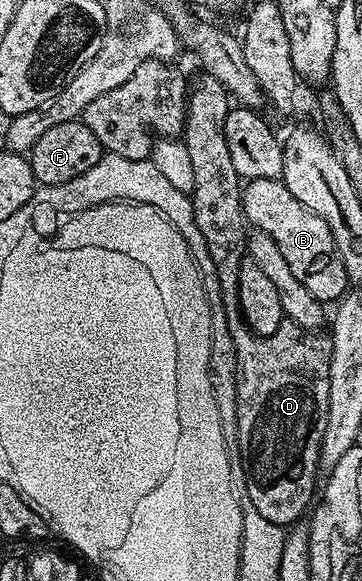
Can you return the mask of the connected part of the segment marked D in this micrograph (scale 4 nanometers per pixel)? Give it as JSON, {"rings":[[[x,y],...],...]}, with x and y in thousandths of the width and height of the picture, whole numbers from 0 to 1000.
{"rings":[[[566,124],[550,126],[550,129],[550,134],[541,136],[539,141],[528,139],[519,148],[508,243],[525,263],[530,289],[541,301],[541,317],[536,318],[536,332],[530,336],[536,363],[541,365],[541,392],[552,392],[552,406],[564,406],[564,413],[575,420],[575,441],[586,441],[586,454],[597,460],[597,482],[608,482],[608,509],[619,523],[619,544],[630,551],[630,565],[641,571],[641,585],[652,592],[652,613],[657,614],[652,730],[657,731],[657,762],[663,764],[663,778],[669,780],[669,799],[680,806],[680,845],[696,861],[696,867],[707,867],[707,881],[718,881],[718,888],[729,888],[729,895],[751,895],[751,902],[762,902],[782,909],[798,909],[837,890],[834,883],[840,883],[845,876],[845,883],[859,876],[862,866],[873,857],[873,843],[867,850],[867,821],[884,816],[878,787],[884,785],[890,759],[895,757],[895,740],[906,730],[912,590],[892,577],[887,582],[887,573],[870,571],[865,566],[845,566],[834,561],[823,561],[818,556],[798,551],[782,551],[773,558],[773,565],[762,565],[762,571],[751,571],[751,578],[729,578],[724,582],[715,575],[699,575],[669,551],[669,532],[657,523],[657,477],[663,475],[669,453],[682,442],[685,384],[680,380],[680,367],[669,363],[674,313],[671,308],[660,306],[652,287],[641,282],[641,267],[630,263],[630,241],[619,241],[619,207],[630,200],[635,188],[641,188],[641,170],[630,157],[619,151],[619,145],[608,145],[608,138],[597,138],[597,131],[586,131]]]}

